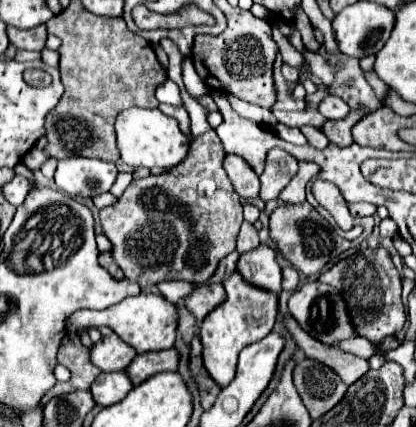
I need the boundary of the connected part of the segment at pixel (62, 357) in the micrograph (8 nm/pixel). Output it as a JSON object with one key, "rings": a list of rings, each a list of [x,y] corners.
{"rings":[[[68,333],[64,337],[64,341],[60,343],[58,349],[58,363],[68,367],[72,377],[66,383],[58,383],[54,389],[50,389],[42,403],[46,403],[48,399],[60,395],[60,393],[70,393],[70,391],[78,391],[78,389],[90,389],[92,381],[96,379],[96,375],[100,373],[100,369],[96,369],[90,361],[88,361],[88,349],[80,343],[76,333]]]}

